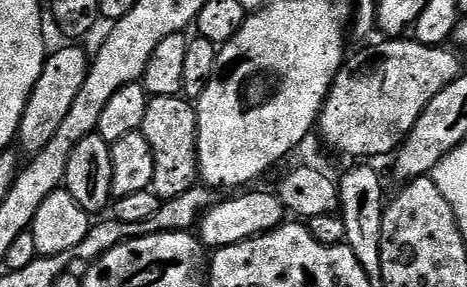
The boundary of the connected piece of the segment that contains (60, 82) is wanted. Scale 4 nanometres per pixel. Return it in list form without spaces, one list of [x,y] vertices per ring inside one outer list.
[[[63,44],[60,50],[52,49],[47,56],[47,62],[43,65],[41,76],[33,88],[33,92],[27,101],[25,112],[21,116],[21,124],[17,135],[18,145],[27,149],[28,155],[36,154],[43,150],[45,144],[57,136],[57,128],[61,128],[61,120],[73,108],[73,100],[77,100],[77,92],[81,92],[81,84],[85,84],[89,69],[89,54],[82,50],[79,44]]]

